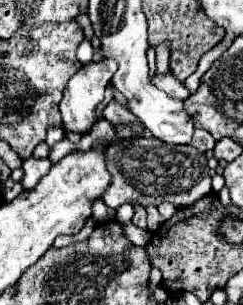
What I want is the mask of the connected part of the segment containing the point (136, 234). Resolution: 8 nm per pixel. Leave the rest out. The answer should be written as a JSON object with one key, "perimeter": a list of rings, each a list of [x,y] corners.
{"perimeter":[[[131,221],[126,223],[120,223],[122,228],[124,228],[124,234],[130,238],[130,242],[134,242],[136,246],[146,246],[148,244],[148,230],[142,230],[135,226]]]}

